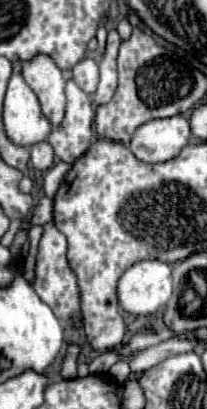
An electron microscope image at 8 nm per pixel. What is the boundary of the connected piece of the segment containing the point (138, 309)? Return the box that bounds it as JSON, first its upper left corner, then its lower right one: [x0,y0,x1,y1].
[117,261,171,315]

